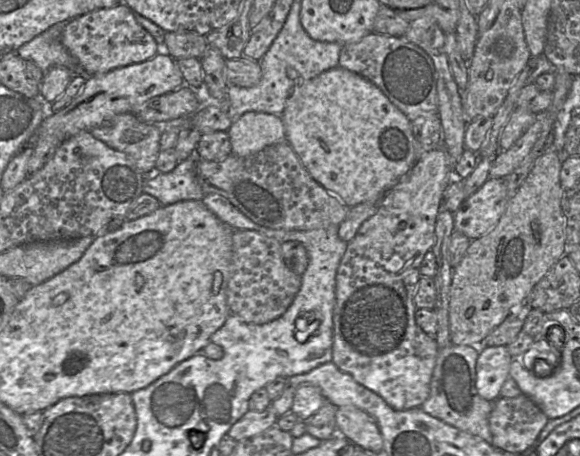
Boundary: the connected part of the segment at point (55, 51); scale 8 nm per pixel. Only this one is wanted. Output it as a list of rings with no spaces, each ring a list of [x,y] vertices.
[[[69,20],[58,22],[17,49],[25,61],[34,62],[45,73],[54,66],[67,68],[72,76],[86,76],[79,61],[61,43],[61,33]]]

